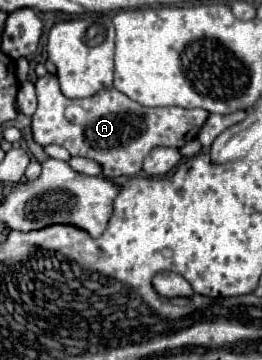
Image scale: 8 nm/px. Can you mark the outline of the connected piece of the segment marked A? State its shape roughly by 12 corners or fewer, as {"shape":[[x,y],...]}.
{"shape":[[36,81],[32,137],[138,175],[154,147],[196,139],[208,111],[116,89],[68,99]]}

